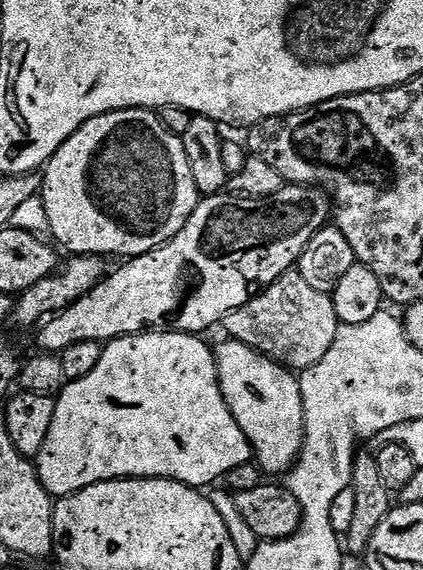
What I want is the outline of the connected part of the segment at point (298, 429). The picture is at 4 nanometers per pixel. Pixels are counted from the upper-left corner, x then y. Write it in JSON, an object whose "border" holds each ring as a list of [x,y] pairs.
{"border":[[[225,339],[221,346],[216,346],[217,378],[221,384],[221,394],[243,435],[249,440],[253,449],[253,456],[262,474],[288,474],[293,464],[301,456],[301,444],[305,438],[305,424],[303,423],[303,395],[302,382],[297,381],[292,372],[284,365],[277,364],[269,357],[264,357],[259,351],[247,347],[243,343],[232,339]]]}

